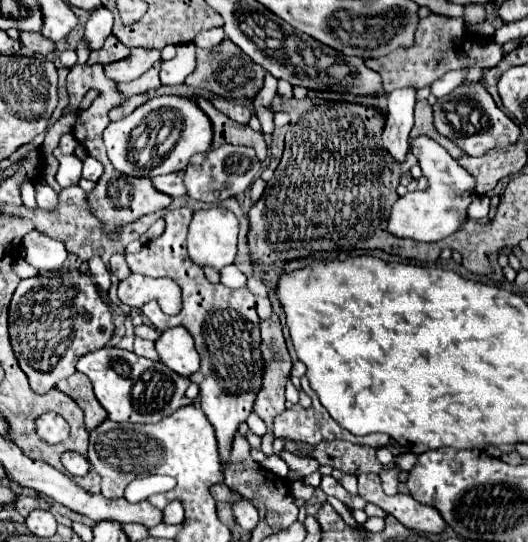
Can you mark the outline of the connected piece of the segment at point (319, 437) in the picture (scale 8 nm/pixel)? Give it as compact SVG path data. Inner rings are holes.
M306 375L300 378L302 390L312 397L312 407L303 408L300 404L295 404L292 408L286 409L276 419L274 419L274 435L276 437L290 437L294 441L306 441L306 443L320 443L320 441L332 441L332 439L344 439L344 441L350 441L350 443L358 443L358 445L368 445L368 447L374 447L374 449L380 449L380 447L386 447L390 443L390 437L384 435L384 433L372 433L372 435L364 435L364 437L358 437L358 435L352 435L350 431L346 431L344 427L336 425L334 419L328 415L328 411L323 407L322 403L318 399L318 396L310 387L310 382Z

